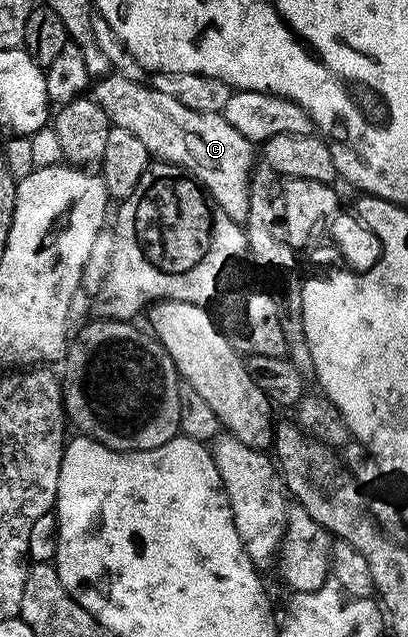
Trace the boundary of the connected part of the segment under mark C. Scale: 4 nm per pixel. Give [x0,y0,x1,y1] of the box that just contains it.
[91,73,255,224]

